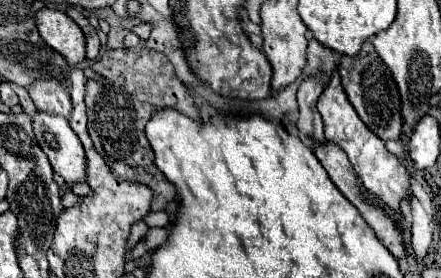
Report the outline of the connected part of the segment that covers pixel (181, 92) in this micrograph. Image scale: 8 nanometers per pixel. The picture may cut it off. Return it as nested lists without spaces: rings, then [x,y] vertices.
[[[108,49],[92,63],[92,69],[102,77],[102,81],[88,79],[86,83],[86,113],[88,113],[88,133],[94,141],[96,151],[102,155],[114,177],[126,181],[138,181],[152,189],[152,211],[164,209],[174,201],[176,189],[172,183],[166,183],[160,169],[154,165],[154,153],[146,141],[144,125],[152,117],[154,109],[170,105],[180,113],[200,121],[198,109],[192,95],[184,83],[176,77],[172,63],[164,53],[150,49]]]

